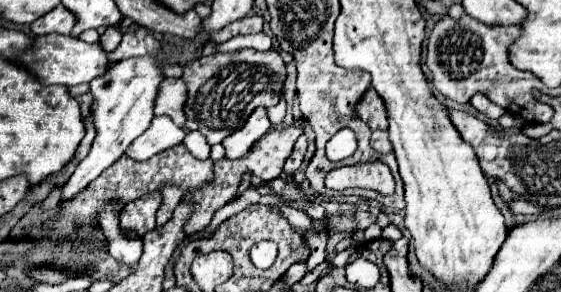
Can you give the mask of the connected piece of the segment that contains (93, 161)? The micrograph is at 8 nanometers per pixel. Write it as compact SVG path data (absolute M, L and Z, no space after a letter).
M152 55L144 57L132 57L116 63L110 67L100 79L94 79L90 83L90 93L94 95L94 107L92 107L92 121L96 125L96 139L92 143L90 153L78 163L76 171L72 173L72 179L62 187L60 201L74 199L82 189L86 189L104 169L108 169L114 161L118 161L126 147L144 131L148 129L148 123L152 121L154 113L154 99L158 95L158 85L162 81L160 67Z

